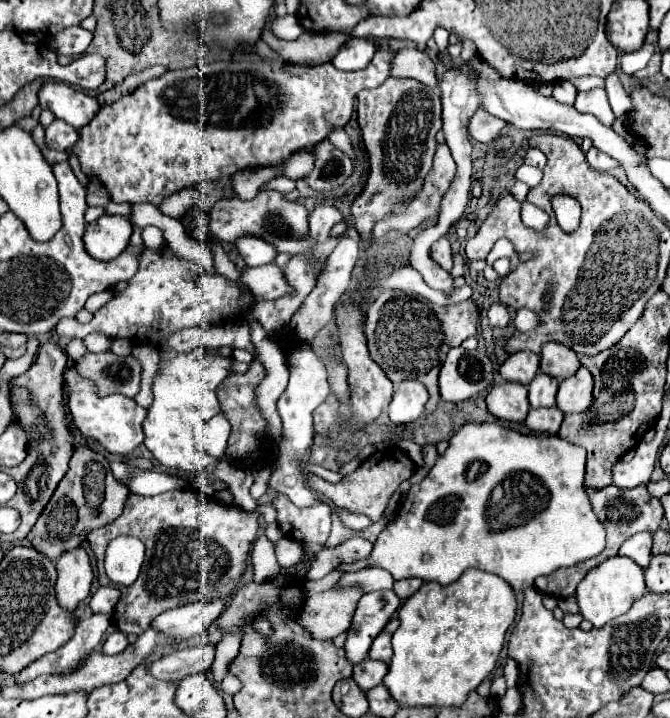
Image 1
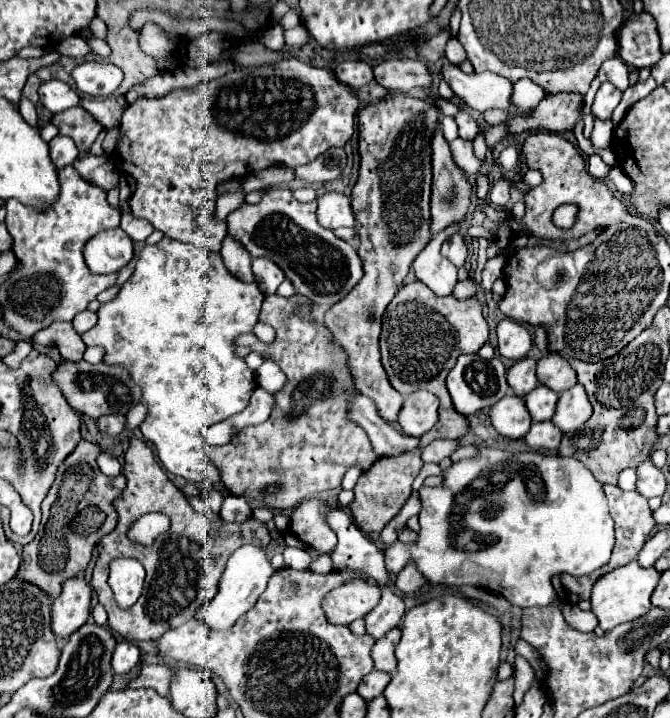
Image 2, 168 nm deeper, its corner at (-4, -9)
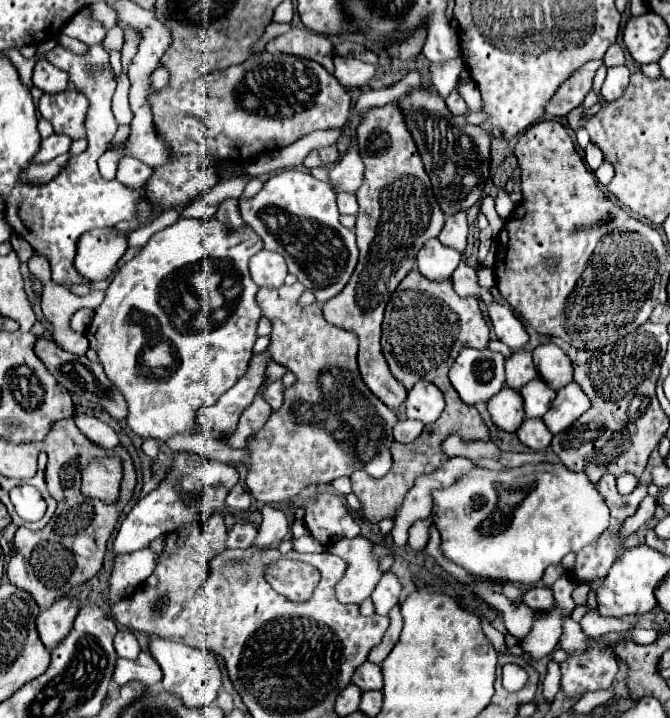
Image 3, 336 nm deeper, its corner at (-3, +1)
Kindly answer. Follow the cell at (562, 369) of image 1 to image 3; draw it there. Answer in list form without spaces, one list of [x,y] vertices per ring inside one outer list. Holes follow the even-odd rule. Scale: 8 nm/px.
[[[552,342],[540,344],[532,354],[534,354],[538,374],[554,390],[572,382],[572,362],[556,344],[552,344]]]

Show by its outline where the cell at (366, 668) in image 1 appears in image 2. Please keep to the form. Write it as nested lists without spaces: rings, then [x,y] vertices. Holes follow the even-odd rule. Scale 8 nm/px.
[[[373,670],[369,676],[365,676],[357,688],[357,694],[363,698],[363,700],[373,700],[377,696],[383,694],[385,686],[389,684],[391,676],[385,674],[385,672],[379,672],[379,670]]]

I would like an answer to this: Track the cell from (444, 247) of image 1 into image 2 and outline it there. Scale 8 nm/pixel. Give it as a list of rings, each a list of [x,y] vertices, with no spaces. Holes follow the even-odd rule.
[[[455,232],[453,236],[449,236],[445,240],[445,244],[441,246],[441,254],[451,260],[457,268],[461,268],[465,264],[465,258],[467,258],[467,244],[463,240],[463,236],[459,232]]]

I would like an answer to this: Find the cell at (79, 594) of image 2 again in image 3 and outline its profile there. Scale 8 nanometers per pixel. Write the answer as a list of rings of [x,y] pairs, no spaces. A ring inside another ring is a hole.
[[[62,596],[58,598],[50,608],[38,614],[36,618],[36,628],[40,634],[40,640],[48,650],[56,646],[62,638],[68,636],[68,630],[72,630],[72,622],[80,610],[80,602],[76,596]]]

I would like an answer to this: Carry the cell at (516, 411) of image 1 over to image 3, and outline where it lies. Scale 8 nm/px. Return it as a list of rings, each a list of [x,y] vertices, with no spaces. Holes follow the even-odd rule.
[[[502,388],[492,400],[488,400],[488,412],[492,422],[504,432],[516,432],[524,420],[524,404],[518,390]]]

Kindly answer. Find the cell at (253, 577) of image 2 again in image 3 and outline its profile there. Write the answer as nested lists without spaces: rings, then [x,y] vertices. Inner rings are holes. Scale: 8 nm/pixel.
[[[264,506],[262,516],[264,516],[264,520],[262,520],[258,536],[252,544],[258,550],[266,550],[266,548],[274,546],[276,540],[284,540],[286,534],[288,534],[288,520],[280,510]]]

